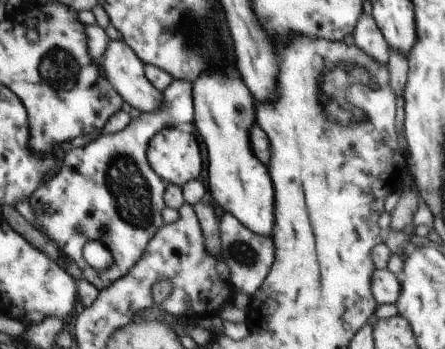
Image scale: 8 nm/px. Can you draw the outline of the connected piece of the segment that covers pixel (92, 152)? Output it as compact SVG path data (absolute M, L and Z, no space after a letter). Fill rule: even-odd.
M174 80L164 91L166 106L157 112L142 112L136 119L120 133L101 133L98 138L84 148L72 148L65 153L61 169L44 186L41 186L29 198L36 213L36 223L44 234L53 241L60 254L73 261L81 269L83 279L92 283L97 289L104 290L111 287L117 280L121 280L136 267L137 263L148 251L148 245L156 236L156 233L164 227L163 209L168 183L153 169L148 158L148 149L152 139L163 128L172 123L192 124L195 117L195 105L193 103L193 85L189 81ZM93 240L99 240L113 254L114 262L109 269L98 271L93 269L84 258L85 246Z

